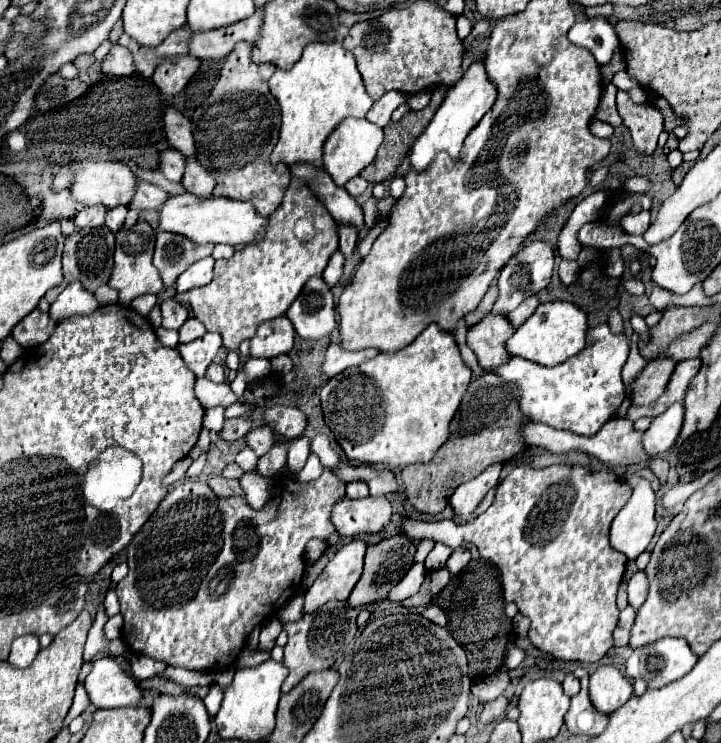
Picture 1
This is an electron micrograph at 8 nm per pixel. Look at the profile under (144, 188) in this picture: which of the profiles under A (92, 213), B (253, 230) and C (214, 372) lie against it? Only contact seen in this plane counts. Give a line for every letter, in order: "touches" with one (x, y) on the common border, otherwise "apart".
A: apart
B: touches (164, 201)
C: apart

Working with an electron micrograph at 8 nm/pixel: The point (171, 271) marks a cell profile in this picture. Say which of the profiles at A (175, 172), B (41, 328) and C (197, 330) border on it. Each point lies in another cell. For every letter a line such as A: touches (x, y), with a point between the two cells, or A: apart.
A: apart
B: apart
C: apart

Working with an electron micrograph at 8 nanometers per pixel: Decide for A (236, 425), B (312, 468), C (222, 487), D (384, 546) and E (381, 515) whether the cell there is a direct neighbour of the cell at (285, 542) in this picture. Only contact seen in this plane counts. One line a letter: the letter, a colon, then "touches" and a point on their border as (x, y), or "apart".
A: apart
B: touches (307, 482)
C: touches (220, 496)
D: apart
E: touches (331, 511)

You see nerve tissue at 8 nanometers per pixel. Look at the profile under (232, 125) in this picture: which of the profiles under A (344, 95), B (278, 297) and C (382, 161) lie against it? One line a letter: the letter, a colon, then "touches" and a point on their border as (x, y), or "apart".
A: touches (280, 123)
B: touches (283, 197)
C: apart

